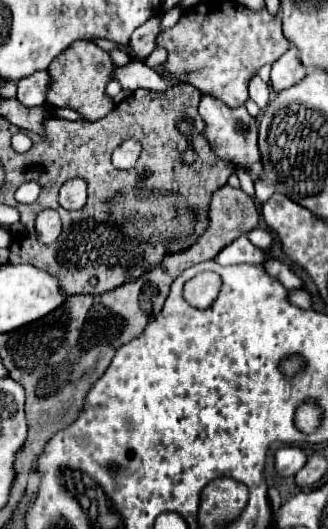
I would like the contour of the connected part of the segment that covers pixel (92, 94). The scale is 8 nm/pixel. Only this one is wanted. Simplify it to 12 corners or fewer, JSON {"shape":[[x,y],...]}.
{"shape":[[74,41],[48,67],[48,103],[106,117],[108,51]]}

